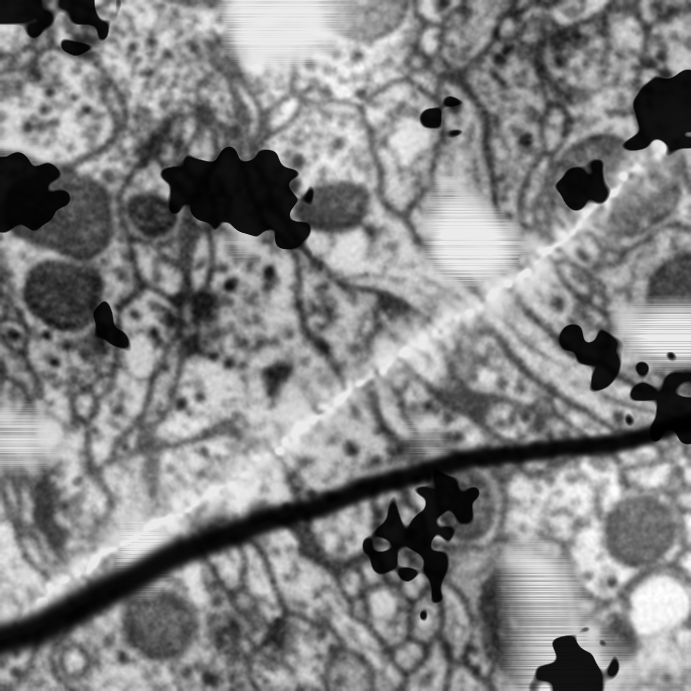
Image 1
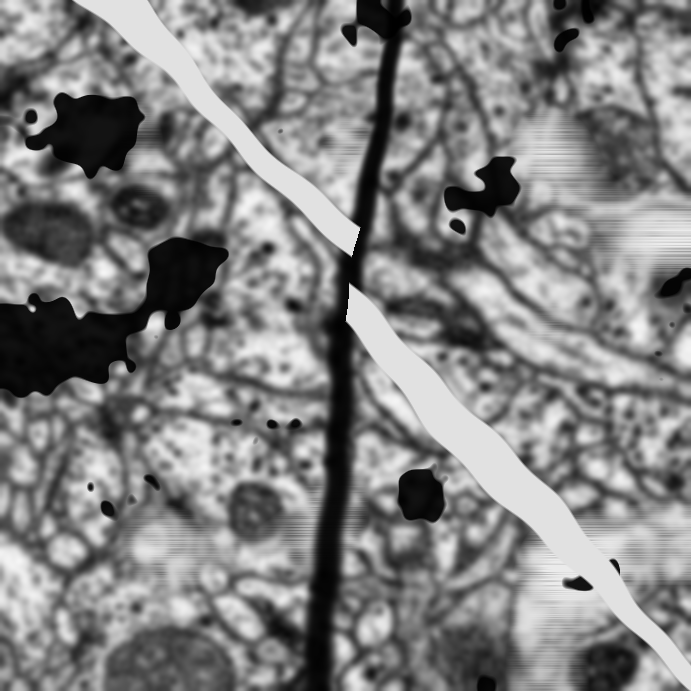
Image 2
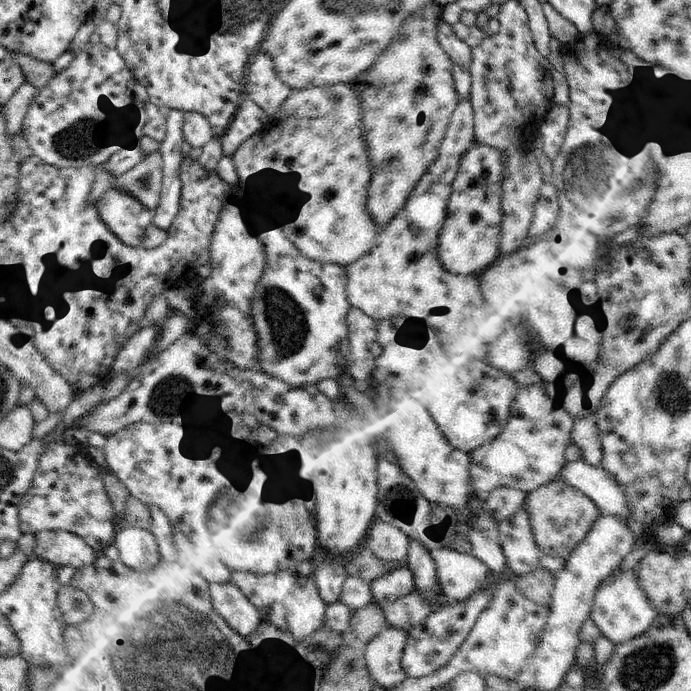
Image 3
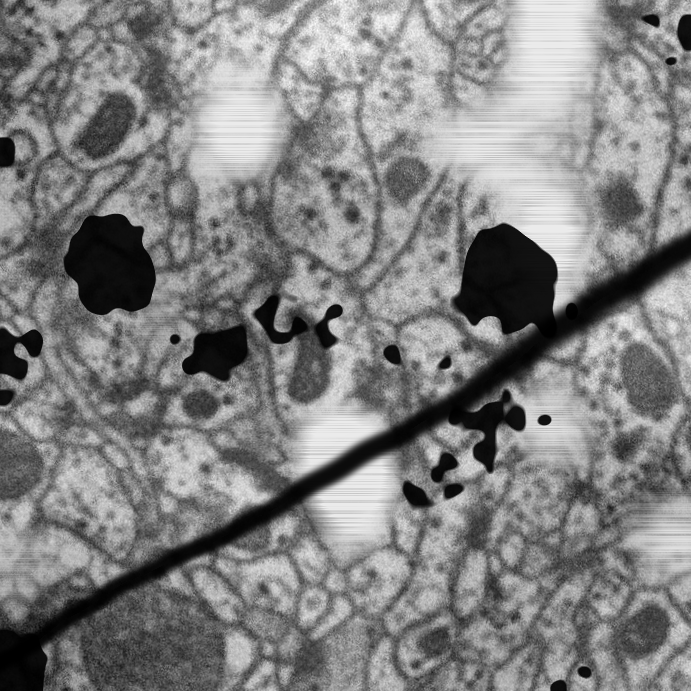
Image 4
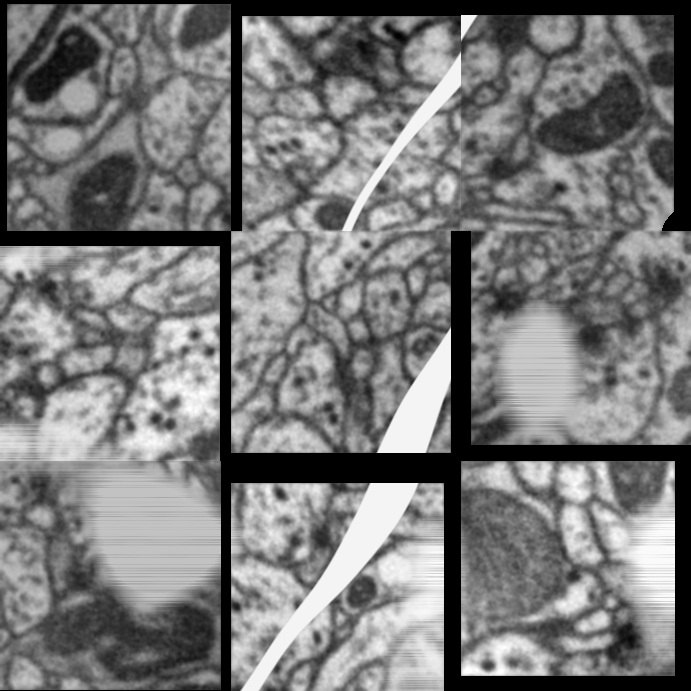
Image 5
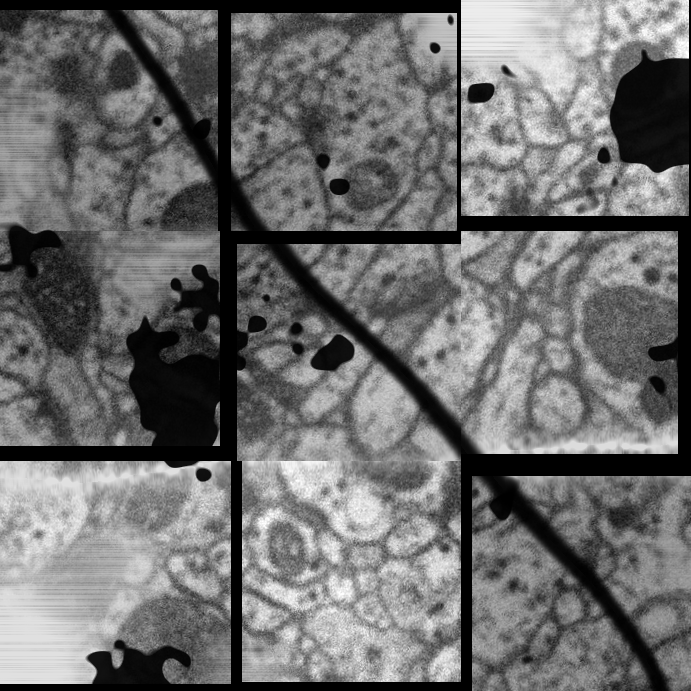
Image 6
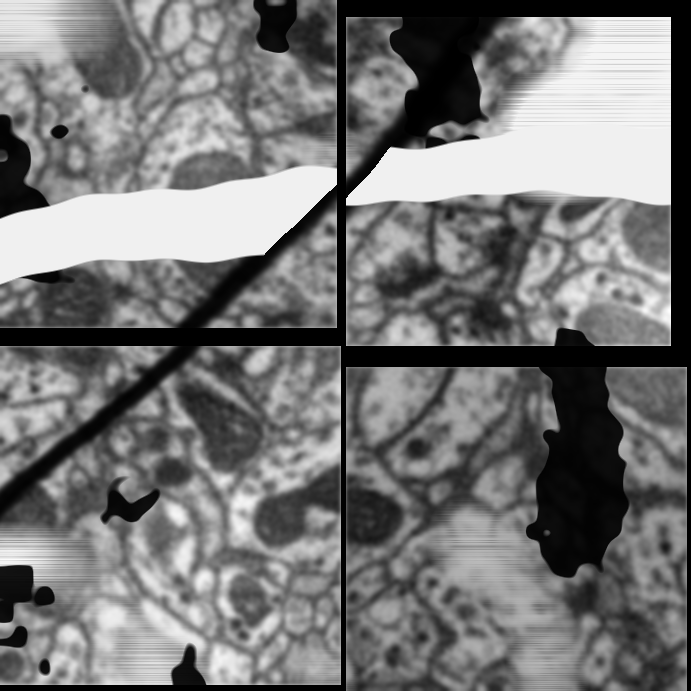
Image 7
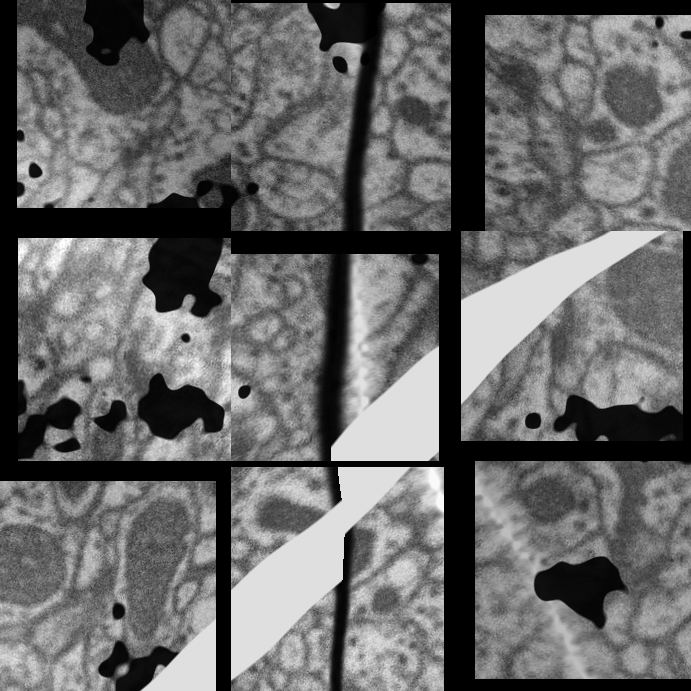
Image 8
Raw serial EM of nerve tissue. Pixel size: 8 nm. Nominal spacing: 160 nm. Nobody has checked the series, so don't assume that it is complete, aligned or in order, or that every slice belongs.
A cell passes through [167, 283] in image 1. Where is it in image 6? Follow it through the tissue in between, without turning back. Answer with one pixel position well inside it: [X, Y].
[44, 66]

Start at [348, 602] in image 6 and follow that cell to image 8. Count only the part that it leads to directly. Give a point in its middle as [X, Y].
[291, 654]

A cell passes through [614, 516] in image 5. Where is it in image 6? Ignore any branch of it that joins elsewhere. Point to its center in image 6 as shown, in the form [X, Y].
[300, 600]

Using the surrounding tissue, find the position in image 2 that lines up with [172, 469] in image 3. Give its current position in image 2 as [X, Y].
[198, 466]

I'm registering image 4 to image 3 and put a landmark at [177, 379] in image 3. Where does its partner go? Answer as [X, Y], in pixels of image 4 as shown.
[204, 392]

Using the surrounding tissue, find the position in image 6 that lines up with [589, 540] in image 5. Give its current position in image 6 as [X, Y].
[264, 601]

